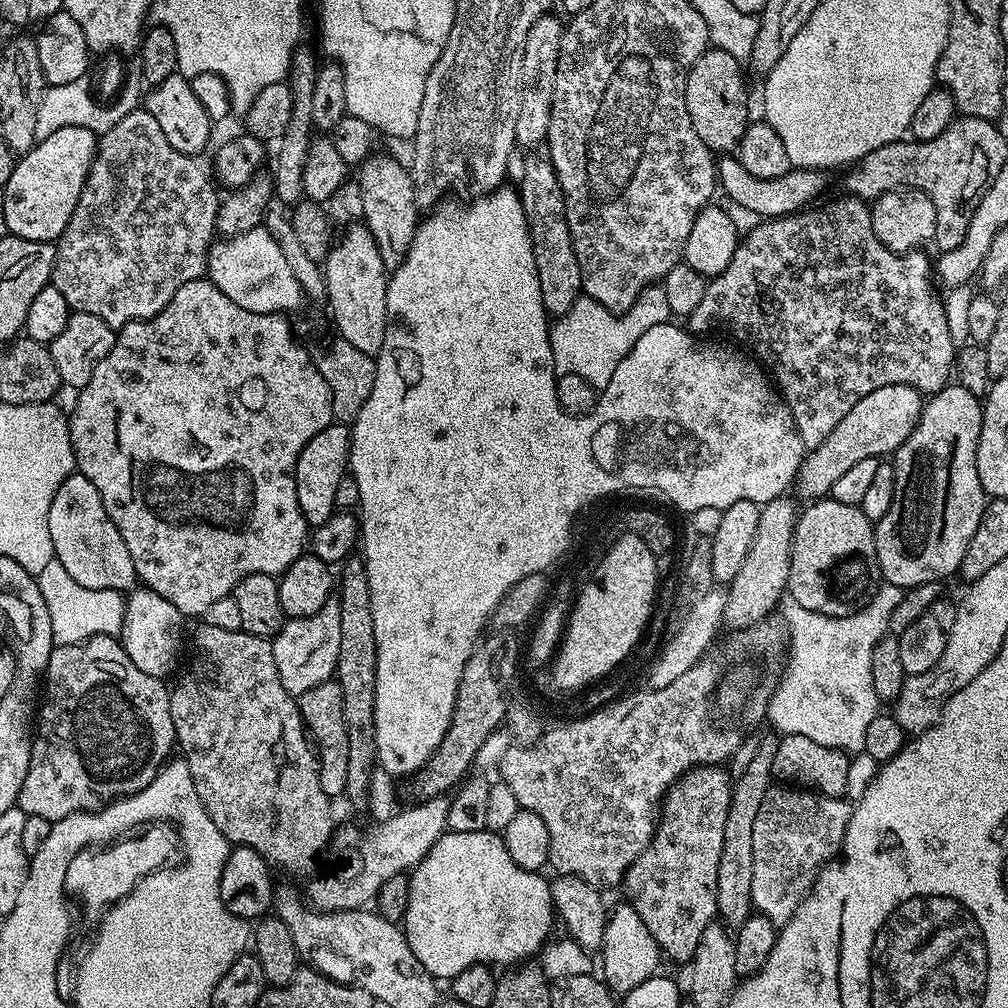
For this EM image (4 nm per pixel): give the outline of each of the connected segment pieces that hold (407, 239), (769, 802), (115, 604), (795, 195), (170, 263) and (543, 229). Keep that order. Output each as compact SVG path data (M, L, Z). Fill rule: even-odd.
M373 154L359 165L358 172L364 215L362 223L378 244L378 254L382 256L385 269L395 270L406 258L414 242L416 226L422 219L416 207L416 191L411 171L405 165L403 168L392 156Z
M776 786L765 794L754 821L754 876L750 894L753 909L774 925L782 926L795 914L814 886L820 869L843 849L846 826L852 817L852 808L846 801L799 786Z
M54 558L46 562L43 568L36 576L36 585L42 594L42 602L46 602L46 610L50 610L50 630L52 631L52 643L57 644L81 644L84 640L89 640L92 636L115 636L119 637L124 621L124 601L125 597L114 590L90 590L86 586L78 586L70 574Z
M732 154L721 155L716 165L719 191L725 192L728 200L738 202L738 206L745 210L754 210L754 214L761 218L791 216L793 212L807 209L811 200L823 194L824 176L825 173L819 168L792 168L782 174L782 178L758 178L750 174L750 170L746 170L740 159Z
M147 110L126 114L122 122L102 133L78 206L74 206L66 230L55 241L56 261L50 284L66 298L72 312L98 314L102 322L119 330L135 320L158 315L186 282L199 280L207 273L208 249L217 235L216 212L221 197L216 196L209 169L200 162L197 157L174 150L162 134L158 118Z
M532 154L524 164L518 191L522 210L530 230L530 242L534 250L534 266L538 266L538 282L542 286L542 302L549 317L564 316L570 306L582 295L578 258L574 254L574 242L570 238L570 226L566 222L566 202L562 186L558 186L558 174L552 161L544 154Z

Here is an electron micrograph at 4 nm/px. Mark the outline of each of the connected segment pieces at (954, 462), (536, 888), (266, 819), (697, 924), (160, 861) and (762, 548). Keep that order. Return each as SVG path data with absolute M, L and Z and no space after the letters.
M949 382L927 397L920 420L914 426L910 438L894 453L894 502L886 510L886 518L875 521L876 553L878 566L885 584L902 589L922 586L926 582L944 582L947 576L956 576L962 558L966 558L966 546L982 522L986 497L982 482L978 482L978 438L982 434L981 397L970 394L959 382Z
M487 830L445 831L408 876L410 894L402 927L410 950L432 976L444 982L475 964L516 966L531 961L553 935L552 886L542 877L540 872L522 870L522 866L510 858L503 835Z
M201 623L196 633L191 633L190 648L192 644L192 661L184 673L179 673L180 681L171 685L168 701L170 702L170 718L174 722L176 742L179 755L188 763L190 778L194 778L194 790L198 790L198 798L202 798L202 806L206 806L206 814L214 818L214 826L222 830L228 839L229 845L249 848L258 854L273 869L285 868L288 872L311 873L317 867L316 859L321 859L322 853L332 842L334 823L332 824L333 801L322 790L318 757L306 735L304 719L300 716L300 705L282 686L282 678L278 678L278 666L274 666L271 639L255 636L243 630L222 630L219 626L210 626Z
M704 764L674 781L664 795L652 840L622 881L623 899L646 922L646 930L650 930L661 953L675 962L691 960L706 926L718 916L718 862L734 781L726 769Z
M153 822L143 830L125 835L99 850L85 850L70 858L70 866L66 866L64 887L69 897L81 895L86 915L99 917L116 901L131 897L135 893L132 891L135 888L137 891L138 885L152 872L169 867L181 848L180 837L173 825Z
M785 494L774 498L769 504L763 505L758 514L758 530L754 533L754 542L750 542L750 554L746 554L746 562L742 562L742 570L727 585L726 610L724 611L725 625L729 629L748 628L759 620L765 619L785 599L788 579L790 578L790 554L792 553L792 539L796 529L798 515L797 501L791 495Z

